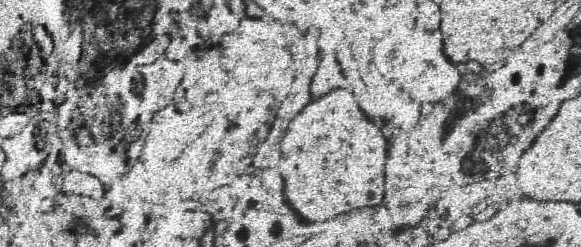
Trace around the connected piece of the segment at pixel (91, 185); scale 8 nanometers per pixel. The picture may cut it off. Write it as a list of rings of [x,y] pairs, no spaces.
[[[69,171],[61,183],[61,193],[65,195],[87,195],[87,197],[99,197],[103,193],[103,185],[99,183],[97,177],[79,173],[79,171]]]

